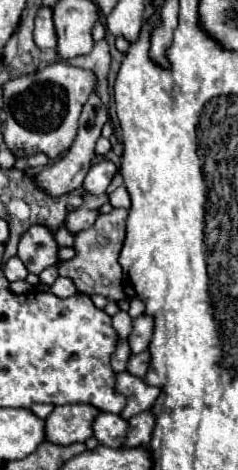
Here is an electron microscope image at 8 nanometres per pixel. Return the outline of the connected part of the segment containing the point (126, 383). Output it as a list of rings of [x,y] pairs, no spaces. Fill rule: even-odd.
[[[118,373],[116,379],[116,391],[126,395],[128,403],[120,417],[130,419],[132,415],[138,415],[146,409],[150,409],[156,403],[156,397],[160,395],[160,389],[154,385],[148,385],[142,377],[132,377],[130,373]]]

